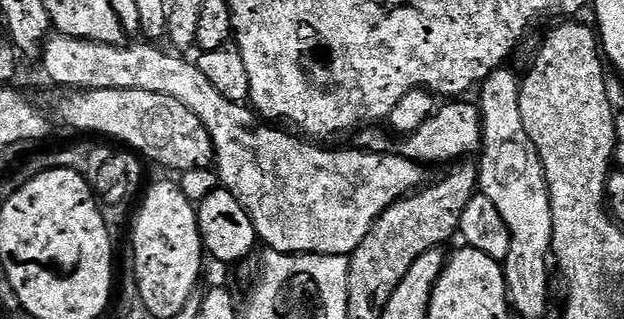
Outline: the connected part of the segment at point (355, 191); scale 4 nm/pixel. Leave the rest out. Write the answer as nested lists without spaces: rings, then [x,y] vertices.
[[[51,36],[48,37],[44,45],[43,52],[41,55],[41,63],[43,62],[44,72],[47,73],[48,76],[51,77],[52,80],[55,81],[57,85],[68,86],[66,89],[71,92],[82,92],[85,90],[140,90],[141,92],[153,92],[154,94],[160,94],[161,96],[169,96],[173,100],[181,100],[181,104],[185,104],[185,108],[189,108],[189,112],[193,112],[193,116],[197,116],[197,120],[201,120],[201,124],[205,124],[205,128],[209,132],[209,136],[211,137],[211,143],[213,144],[213,148],[215,149],[215,161],[213,163],[213,166],[218,173],[218,181],[221,183],[222,189],[229,191],[230,194],[232,194],[233,196],[237,196],[237,200],[245,208],[245,212],[249,216],[249,220],[253,220],[253,228],[255,229],[255,233],[257,235],[258,241],[262,243],[262,245],[264,242],[265,244],[264,247],[276,250],[278,254],[346,254],[350,256],[350,254],[353,253],[354,250],[357,249],[358,246],[361,244],[361,240],[365,240],[365,236],[368,234],[369,231],[371,231],[375,221],[377,221],[377,219],[379,219],[379,217],[383,215],[385,211],[387,211],[387,209],[392,204],[394,204],[394,202],[399,201],[400,198],[407,197],[408,194],[420,189],[420,187],[424,185],[423,182],[424,167],[420,165],[420,163],[418,162],[410,162],[410,160],[408,160],[407,158],[402,158],[402,156],[400,156],[400,154],[398,154],[397,152],[376,154],[374,152],[368,152],[358,148],[352,148],[352,150],[322,150],[322,148],[319,147],[322,145],[312,144],[310,141],[300,140],[298,137],[295,137],[296,139],[290,138],[290,136],[286,134],[286,132],[288,133],[288,131],[283,128],[275,128],[279,130],[270,130],[269,127],[263,126],[260,128],[260,130],[258,130],[258,128],[255,127],[256,115],[252,113],[252,111],[248,109],[248,107],[244,105],[244,103],[242,102],[230,102],[229,100],[225,100],[225,96],[221,96],[221,92],[217,92],[217,88],[213,88],[213,84],[209,84],[208,78],[202,74],[201,68],[194,61],[186,62],[186,60],[183,59],[186,57],[180,56],[178,53],[175,52],[170,52],[171,54],[166,54],[165,51],[159,50],[163,48],[160,48],[158,45],[155,44],[143,44],[143,45],[147,45],[147,46],[134,46],[134,44],[128,44],[125,46],[110,46],[109,44],[101,44],[100,42],[86,42],[85,40],[81,40],[80,38],[64,38],[62,36]]]

